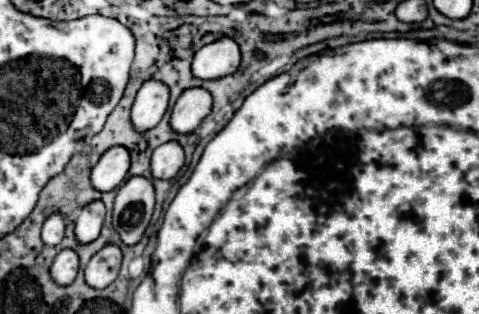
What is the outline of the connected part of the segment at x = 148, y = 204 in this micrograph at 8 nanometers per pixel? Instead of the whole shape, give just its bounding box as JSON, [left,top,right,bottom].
[112,176,154,244]

